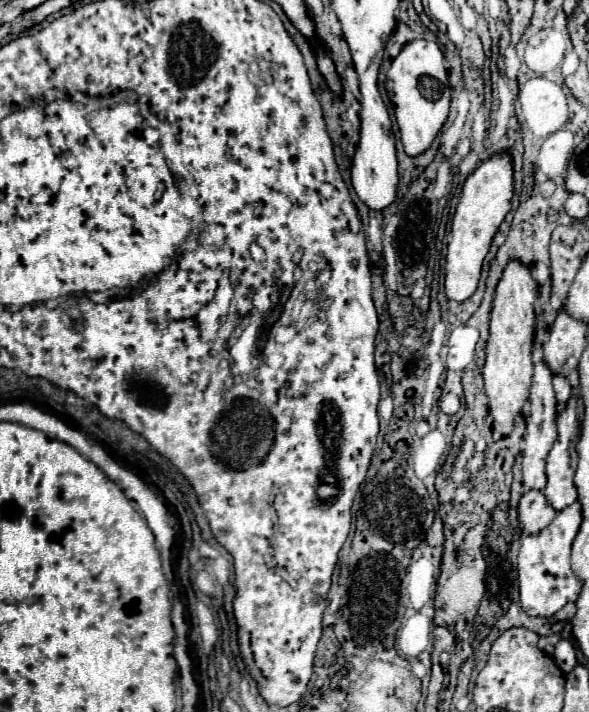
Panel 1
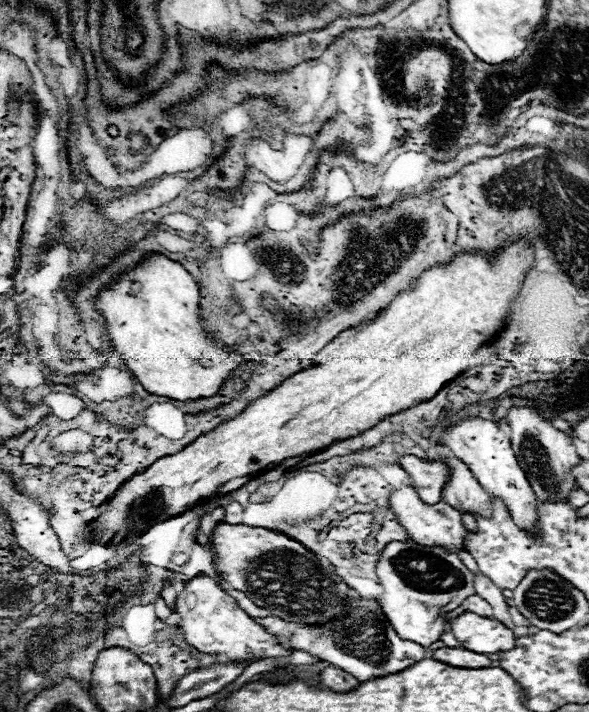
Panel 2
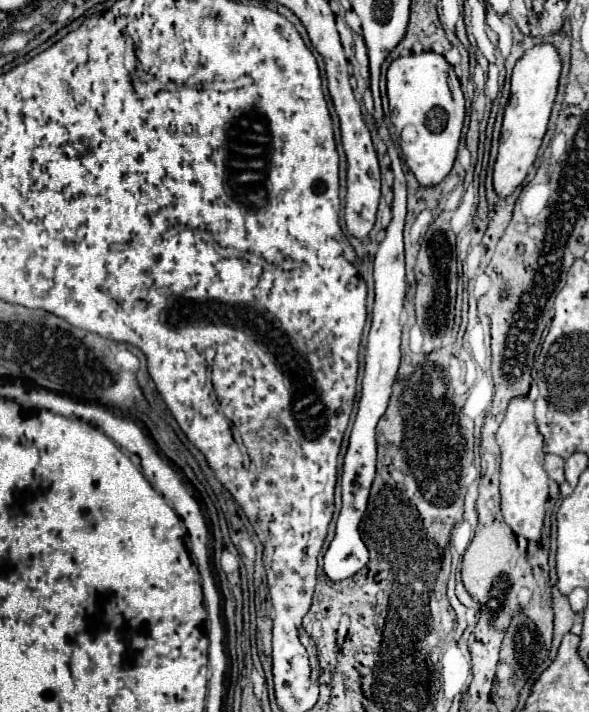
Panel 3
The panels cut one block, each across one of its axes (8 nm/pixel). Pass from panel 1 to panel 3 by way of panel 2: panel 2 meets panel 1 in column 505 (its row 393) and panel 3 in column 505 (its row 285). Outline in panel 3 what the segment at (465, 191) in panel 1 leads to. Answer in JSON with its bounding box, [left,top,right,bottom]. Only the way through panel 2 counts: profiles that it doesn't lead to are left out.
[494,42,562,196]

